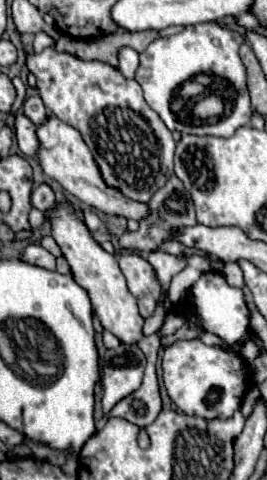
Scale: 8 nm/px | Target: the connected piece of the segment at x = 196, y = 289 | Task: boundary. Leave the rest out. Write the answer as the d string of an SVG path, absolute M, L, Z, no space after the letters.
M211 270L201 274L201 278L187 292L187 306L189 306L191 320L195 320L203 330L219 336L227 346L243 344L251 338L251 330L249 330L251 312L245 304L243 290L229 286L221 272Z

